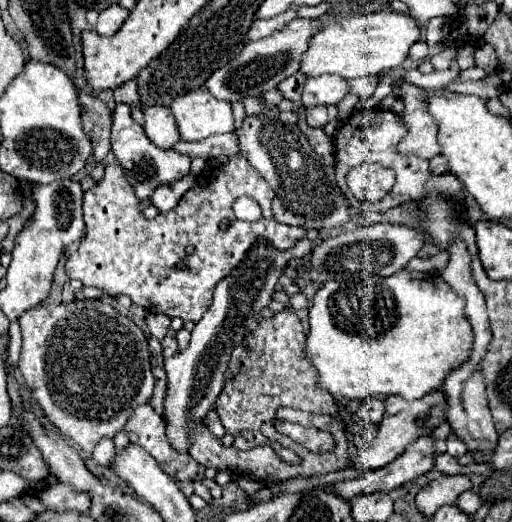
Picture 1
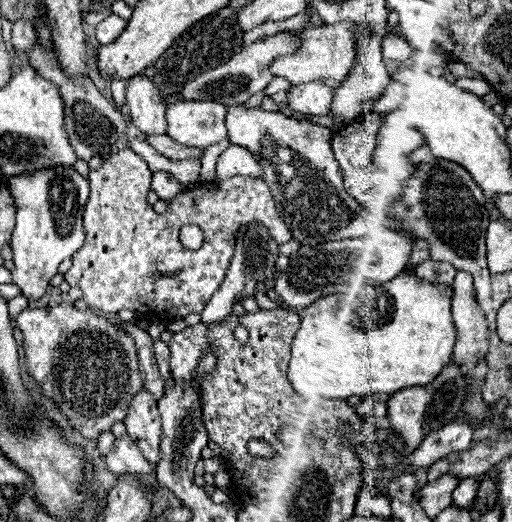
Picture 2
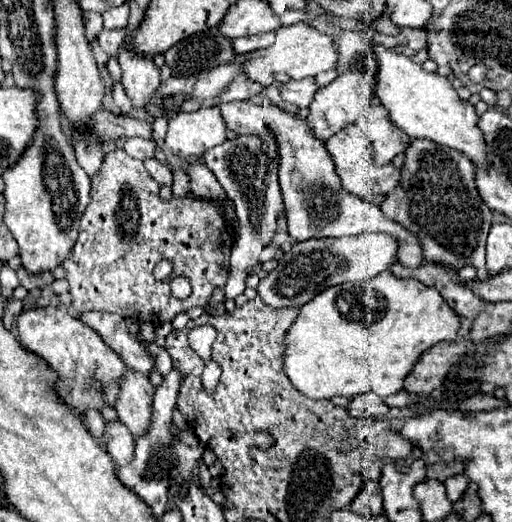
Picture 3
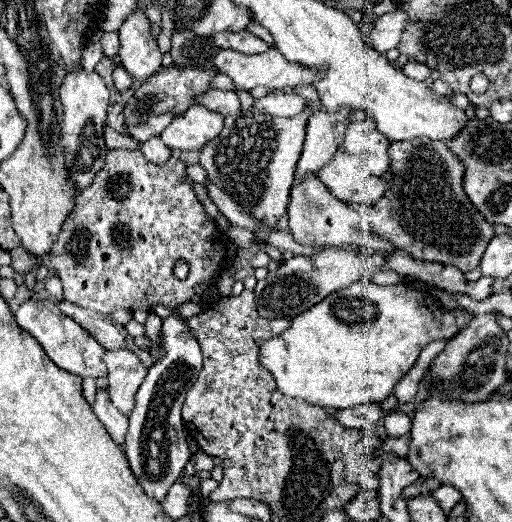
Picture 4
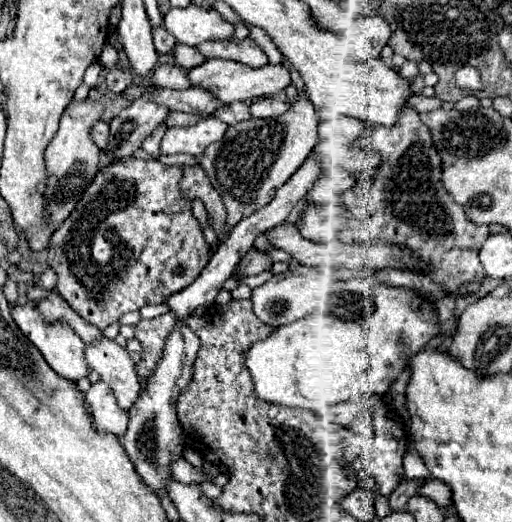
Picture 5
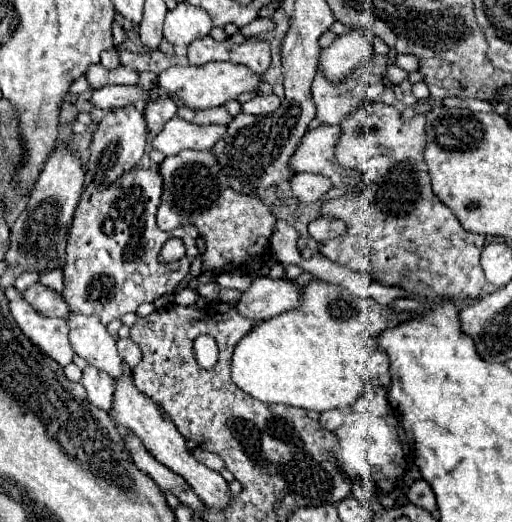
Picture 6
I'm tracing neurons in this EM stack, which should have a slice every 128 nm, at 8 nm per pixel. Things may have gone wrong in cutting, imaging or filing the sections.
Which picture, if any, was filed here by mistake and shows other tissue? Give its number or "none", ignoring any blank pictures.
none

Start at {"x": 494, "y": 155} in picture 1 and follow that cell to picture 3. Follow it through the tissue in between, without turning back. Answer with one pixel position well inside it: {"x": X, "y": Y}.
{"x": 426, "y": 105}

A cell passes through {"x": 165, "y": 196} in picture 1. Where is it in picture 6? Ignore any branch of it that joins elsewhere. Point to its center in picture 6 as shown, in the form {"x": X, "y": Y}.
{"x": 161, "y": 111}

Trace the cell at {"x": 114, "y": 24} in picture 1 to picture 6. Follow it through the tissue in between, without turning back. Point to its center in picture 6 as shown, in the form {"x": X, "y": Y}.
{"x": 110, "y": 59}

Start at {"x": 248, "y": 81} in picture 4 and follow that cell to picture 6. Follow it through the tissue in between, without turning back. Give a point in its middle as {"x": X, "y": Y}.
{"x": 210, "y": 85}

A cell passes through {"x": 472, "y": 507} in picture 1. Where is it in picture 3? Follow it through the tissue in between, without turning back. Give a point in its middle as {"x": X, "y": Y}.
{"x": 456, "y": 486}

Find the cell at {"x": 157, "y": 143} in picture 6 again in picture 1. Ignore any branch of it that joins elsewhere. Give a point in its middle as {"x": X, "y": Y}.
{"x": 199, "y": 115}

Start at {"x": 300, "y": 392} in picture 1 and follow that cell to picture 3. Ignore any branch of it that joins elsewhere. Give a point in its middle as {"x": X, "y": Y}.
{"x": 311, "y": 472}

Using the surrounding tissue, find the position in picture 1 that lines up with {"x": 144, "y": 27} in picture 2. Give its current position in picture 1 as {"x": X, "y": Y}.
{"x": 145, "y": 23}

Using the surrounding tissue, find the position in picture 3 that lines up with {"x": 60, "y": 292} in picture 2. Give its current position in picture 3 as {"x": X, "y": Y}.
{"x": 61, "y": 295}

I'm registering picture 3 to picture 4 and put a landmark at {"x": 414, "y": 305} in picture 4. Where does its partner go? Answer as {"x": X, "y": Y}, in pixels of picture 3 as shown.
{"x": 414, "y": 298}

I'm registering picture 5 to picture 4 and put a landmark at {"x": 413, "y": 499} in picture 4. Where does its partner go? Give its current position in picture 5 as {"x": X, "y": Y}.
{"x": 413, "y": 494}

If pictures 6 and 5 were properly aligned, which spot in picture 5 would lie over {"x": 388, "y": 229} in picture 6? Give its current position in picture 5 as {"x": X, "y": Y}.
{"x": 388, "y": 224}

